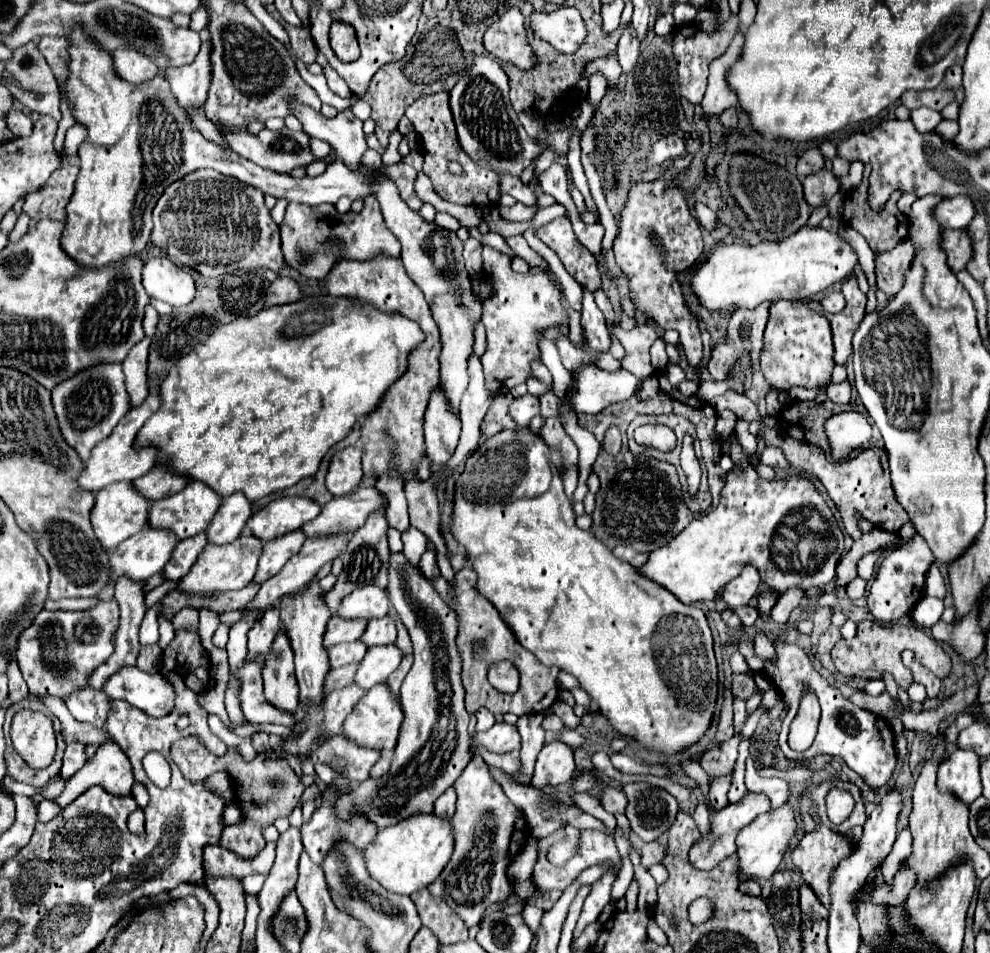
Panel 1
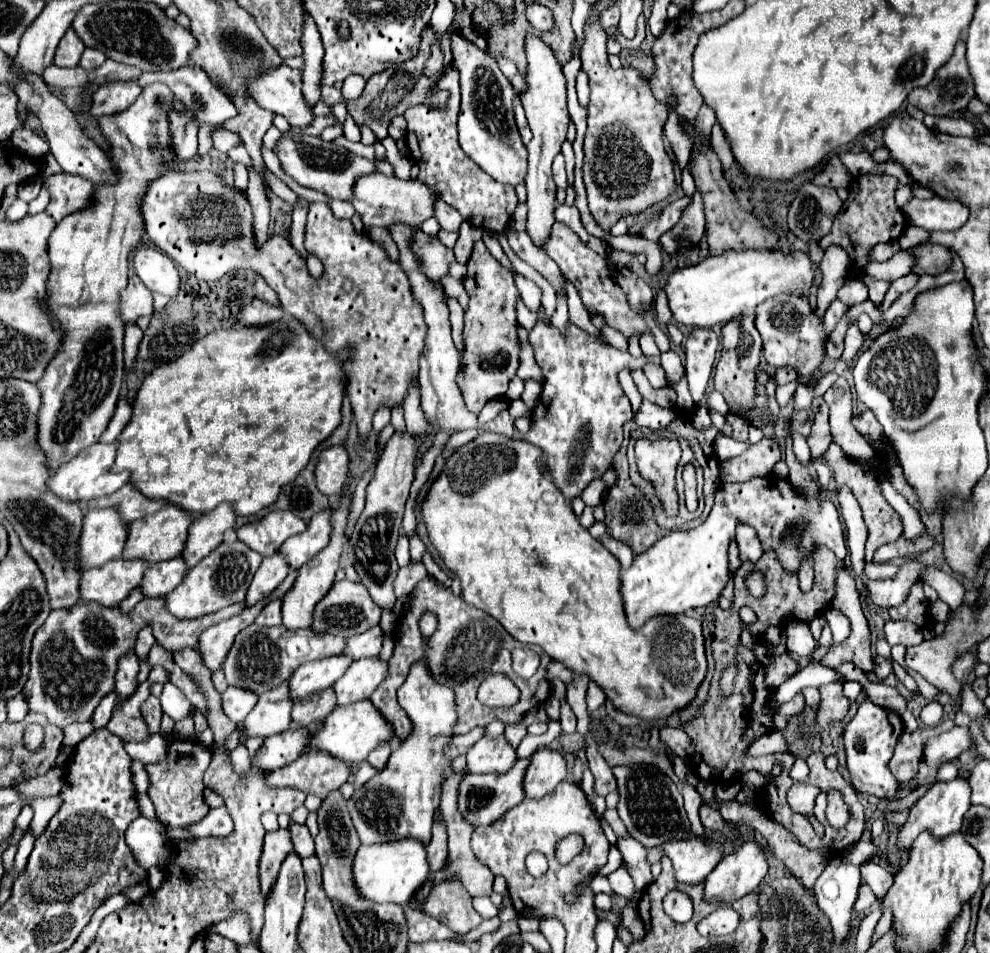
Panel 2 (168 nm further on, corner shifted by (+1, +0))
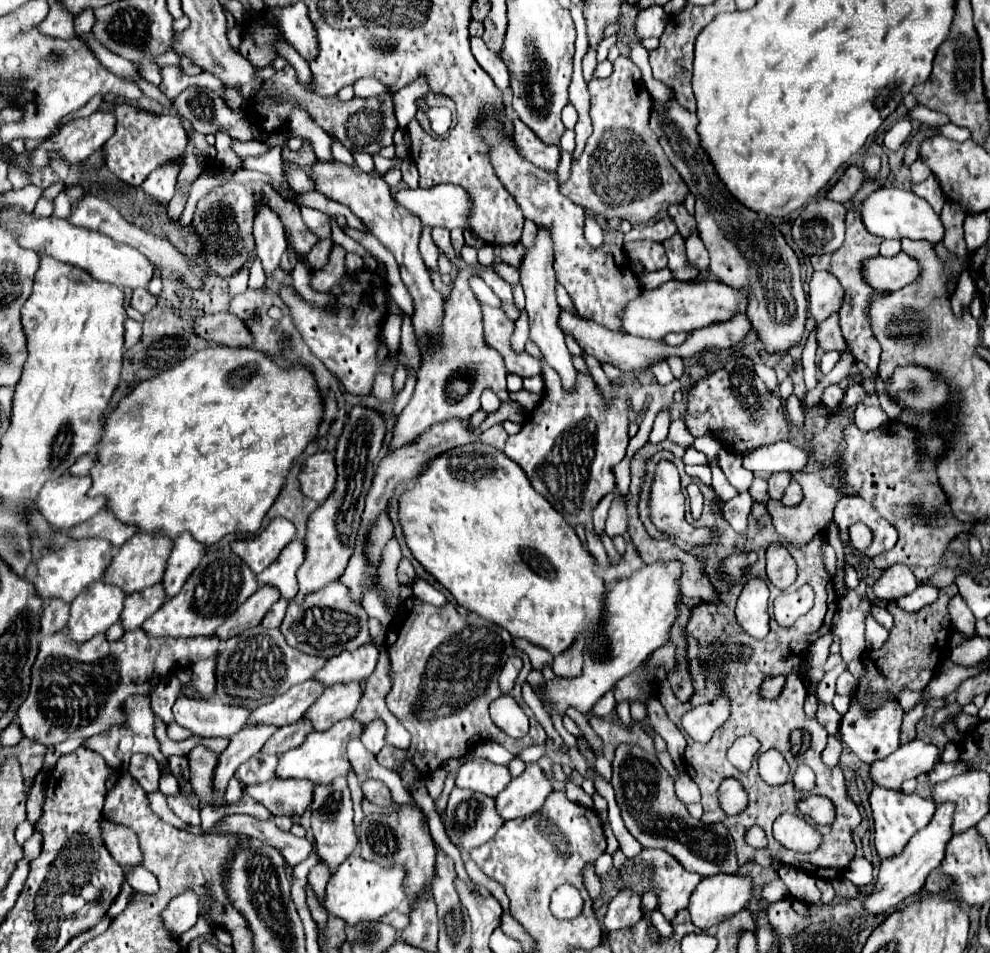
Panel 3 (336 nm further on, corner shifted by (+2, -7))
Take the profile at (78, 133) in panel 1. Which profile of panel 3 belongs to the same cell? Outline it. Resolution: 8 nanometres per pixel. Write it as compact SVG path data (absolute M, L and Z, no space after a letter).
M91 8L84 10L74 19L75 32L80 35L80 39L82 39L86 43L87 47L88 44L84 38L84 34L91 31L91 28L93 27L95 21L96 19L94 15L94 10Z

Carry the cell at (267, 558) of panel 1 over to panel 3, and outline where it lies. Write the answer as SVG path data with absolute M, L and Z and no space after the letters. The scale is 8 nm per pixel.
M258 587L258 591L248 597L216 631L214 635L218 639L230 639L234 635L240 635L242 631L256 627L266 611L272 607L272 603L276 603L280 599L280 593L276 591L276 587Z

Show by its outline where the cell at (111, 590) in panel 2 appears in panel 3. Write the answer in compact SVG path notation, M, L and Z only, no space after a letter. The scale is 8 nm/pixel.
M96 581L70 603L66 635L76 643L86 643L94 635L106 633L106 629L118 621L120 607L124 607L122 603L122 591Z

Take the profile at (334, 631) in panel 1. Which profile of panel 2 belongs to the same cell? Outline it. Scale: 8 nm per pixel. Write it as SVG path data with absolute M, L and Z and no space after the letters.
M257 624L247 626L241 634L237 634L233 648L229 650L223 670L227 684L249 688L255 694L267 692L269 688L275 688L283 680L295 672L297 666L309 660L319 660L331 654L341 654L345 650L347 638L333 636L333 634L321 634L315 630L301 630L301 632L285 632L285 628L261 628Z

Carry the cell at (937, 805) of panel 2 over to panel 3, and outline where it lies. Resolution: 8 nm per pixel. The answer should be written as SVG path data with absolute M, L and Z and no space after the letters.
M942 803L936 809L928 827L920 829L912 837L912 843L908 843L904 855L896 855L896 859L882 861L878 879L874 881L872 891L864 897L864 907L862 907L864 915L874 917L874 915L890 913L894 907L902 905L904 901L912 899L914 895L918 895L924 889L924 881L926 881L928 873L940 865L940 861L944 859L944 847L946 847L948 839L952 837L952 825L950 825L952 823L952 811L954 811L952 803Z

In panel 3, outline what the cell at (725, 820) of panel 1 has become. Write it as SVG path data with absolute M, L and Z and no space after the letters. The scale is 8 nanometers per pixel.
M642 849L634 859L624 861L622 871L612 869L612 877L614 877L618 891L632 889L634 893L646 893L648 889L652 889L658 899L658 911L668 921L672 921L680 909L688 907L692 889L702 879L700 875L692 875L692 873L684 871L684 867L680 867L680 863L676 863L676 859L672 859L672 855L668 855L666 851L660 851L660 849Z

